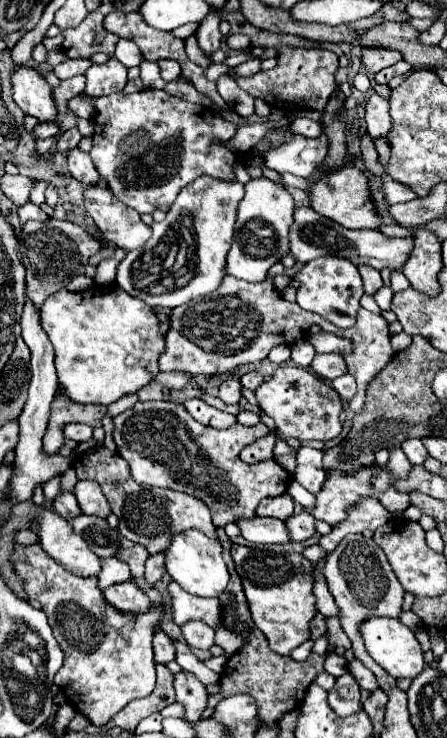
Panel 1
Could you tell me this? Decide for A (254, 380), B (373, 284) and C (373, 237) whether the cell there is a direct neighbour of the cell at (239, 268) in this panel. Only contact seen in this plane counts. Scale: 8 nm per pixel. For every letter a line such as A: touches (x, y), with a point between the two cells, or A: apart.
A: apart
B: apart
C: touches (288, 230)

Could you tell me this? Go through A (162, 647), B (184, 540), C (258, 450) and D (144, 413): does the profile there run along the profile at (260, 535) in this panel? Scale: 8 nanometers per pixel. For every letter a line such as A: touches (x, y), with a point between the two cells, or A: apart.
A: apart
B: apart
C: apart
D: touches (245, 517)

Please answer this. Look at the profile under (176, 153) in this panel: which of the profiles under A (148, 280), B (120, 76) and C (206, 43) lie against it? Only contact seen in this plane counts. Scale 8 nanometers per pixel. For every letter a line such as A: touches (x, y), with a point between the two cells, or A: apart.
A: touches (195, 179)
B: touches (107, 95)
C: apart

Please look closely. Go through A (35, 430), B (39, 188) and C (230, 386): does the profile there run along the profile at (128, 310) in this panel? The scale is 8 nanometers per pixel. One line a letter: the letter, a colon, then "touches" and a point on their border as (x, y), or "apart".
A: touches (53, 351)
B: apart
C: apart

